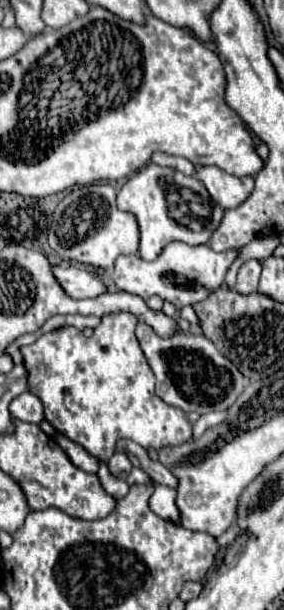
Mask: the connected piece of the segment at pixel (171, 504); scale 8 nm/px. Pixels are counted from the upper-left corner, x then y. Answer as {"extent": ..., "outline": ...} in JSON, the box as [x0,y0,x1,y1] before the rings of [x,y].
{"extent":[149,485,177,523],"outline":[[[155,485],[155,491],[149,499],[149,507],[155,515],[165,521],[177,523],[177,505],[175,505],[175,489],[167,485]]]}

